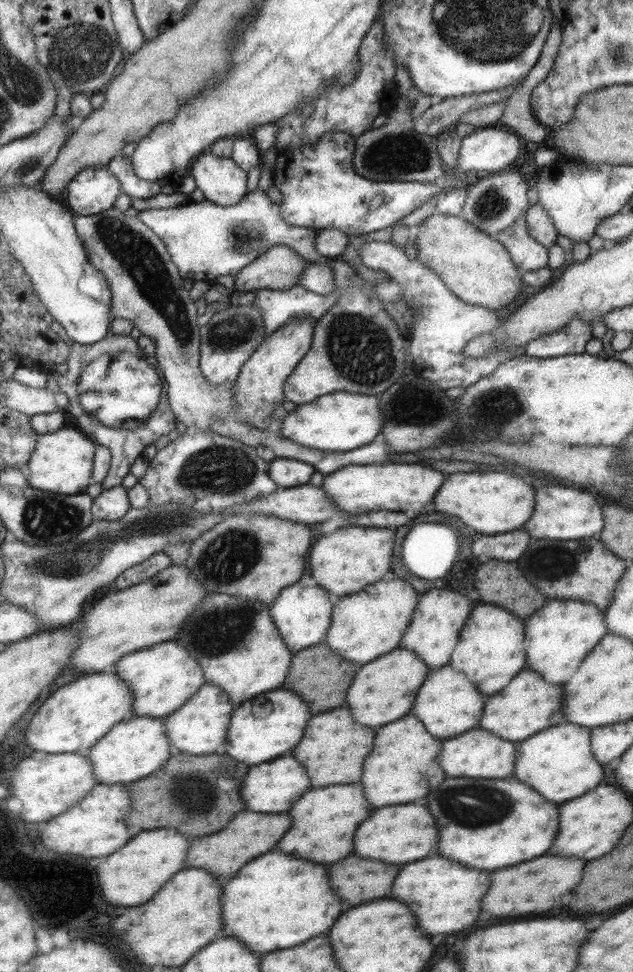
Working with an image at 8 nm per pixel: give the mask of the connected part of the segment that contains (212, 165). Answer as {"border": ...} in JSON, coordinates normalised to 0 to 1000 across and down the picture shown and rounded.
{"border":[[[333,156],[316,158],[302,169],[300,179],[324,204],[344,212],[376,210],[392,198],[392,178],[367,162],[346,162]]]}

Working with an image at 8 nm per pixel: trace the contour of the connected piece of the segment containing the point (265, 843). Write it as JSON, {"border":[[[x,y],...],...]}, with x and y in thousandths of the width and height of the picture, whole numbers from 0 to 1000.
{"border":[[[376,835],[367,846],[344,858],[319,860],[306,864],[294,880],[294,892],[322,893],[341,901],[341,905],[354,912],[389,887],[398,883],[430,874],[439,864],[458,854],[455,837],[401,837],[401,835]]]}

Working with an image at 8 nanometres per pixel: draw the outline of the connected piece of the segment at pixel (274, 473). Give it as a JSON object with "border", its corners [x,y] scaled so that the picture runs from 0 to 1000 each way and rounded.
{"border":[[[438,470],[430,475],[423,483],[423,488],[430,495],[439,501],[461,502],[461,500],[474,500],[474,498],[487,498],[490,490],[496,488],[496,479],[483,477],[483,475],[471,475],[461,471]]]}

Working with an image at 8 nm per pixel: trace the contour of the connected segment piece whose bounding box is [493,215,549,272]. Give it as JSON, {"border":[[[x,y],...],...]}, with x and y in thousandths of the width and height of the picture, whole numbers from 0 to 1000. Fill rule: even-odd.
{"border":[[[831,221],[779,244],[799,254],[809,269],[823,279],[837,280],[837,278],[866,275],[866,254],[837,243],[834,231],[831,231]]]}

